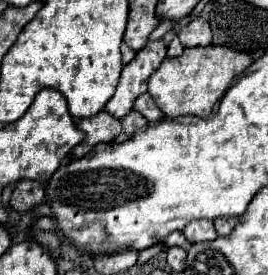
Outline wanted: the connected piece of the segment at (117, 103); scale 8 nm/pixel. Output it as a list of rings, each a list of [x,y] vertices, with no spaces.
[[[163,39],[151,41],[141,51],[137,51],[135,59],[123,67],[117,91],[105,105],[105,111],[115,117],[125,117],[131,111],[137,95],[147,91],[149,75],[153,73],[153,69],[161,65],[165,57],[167,57],[167,47]]]

